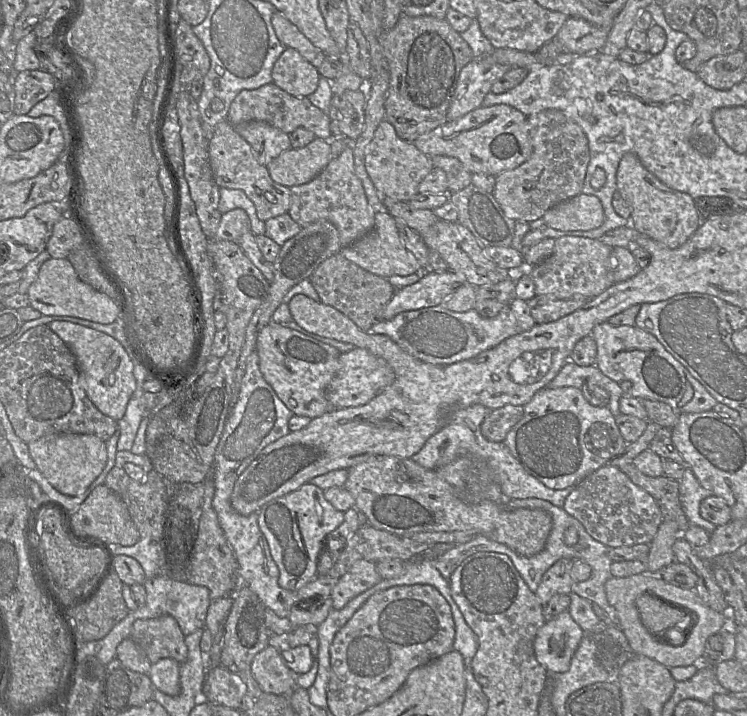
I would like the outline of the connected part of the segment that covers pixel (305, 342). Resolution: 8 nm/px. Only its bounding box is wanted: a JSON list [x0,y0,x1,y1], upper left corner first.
[255,321,341,419]

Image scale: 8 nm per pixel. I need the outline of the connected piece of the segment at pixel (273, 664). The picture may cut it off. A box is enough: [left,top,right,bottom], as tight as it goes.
[251,645,297,697]

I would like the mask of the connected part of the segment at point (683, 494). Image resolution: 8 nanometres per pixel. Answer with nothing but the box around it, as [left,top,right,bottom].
[679,467,717,534]

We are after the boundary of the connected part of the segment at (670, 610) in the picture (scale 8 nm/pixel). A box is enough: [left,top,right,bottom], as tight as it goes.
[636,593,692,646]

